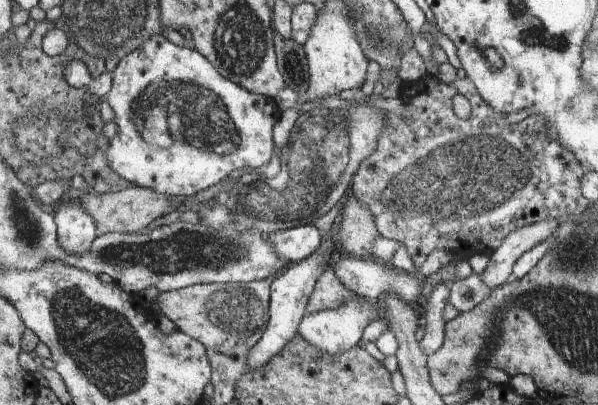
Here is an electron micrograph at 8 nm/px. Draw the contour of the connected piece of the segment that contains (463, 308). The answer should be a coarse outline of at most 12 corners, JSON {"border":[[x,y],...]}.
{"border":[[480,274],[454,283],[450,304],[459,312],[489,296]]}

